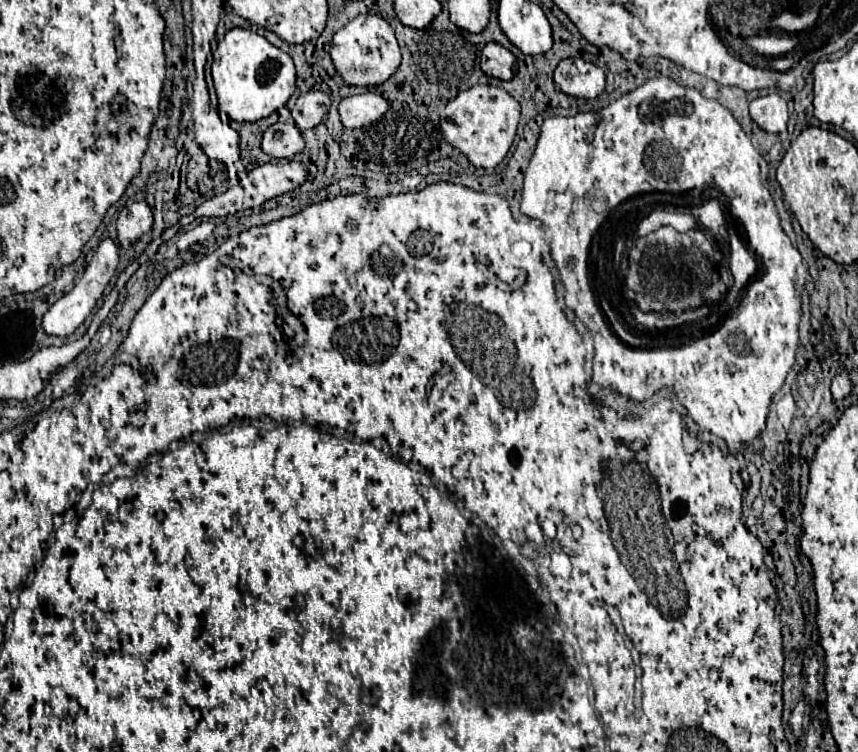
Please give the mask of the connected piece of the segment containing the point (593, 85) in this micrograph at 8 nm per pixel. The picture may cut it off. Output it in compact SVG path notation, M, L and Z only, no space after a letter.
M566 58L554 70L554 82L564 94L576 98L596 98L604 92L606 76L604 70L582 58Z

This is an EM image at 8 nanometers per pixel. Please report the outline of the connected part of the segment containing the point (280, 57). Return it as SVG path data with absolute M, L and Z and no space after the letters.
M232 28L226 32L214 56L212 78L218 104L234 122L258 122L270 116L280 110L296 90L296 69L292 58L252 30Z

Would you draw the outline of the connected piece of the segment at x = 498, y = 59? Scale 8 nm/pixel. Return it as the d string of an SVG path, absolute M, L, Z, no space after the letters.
M488 42L482 48L482 70L488 76L500 78L500 80L510 80L516 70L516 56L504 48L498 42Z

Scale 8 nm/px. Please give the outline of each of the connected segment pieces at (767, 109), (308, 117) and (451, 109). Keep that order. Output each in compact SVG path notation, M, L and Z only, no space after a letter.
M778 94L760 96L750 102L752 120L770 134L786 134L788 124L788 106Z
M310 90L296 100L292 108L292 118L300 130L306 130L318 126L322 118L328 114L328 110L330 110L330 96L320 90Z
M472 86L460 92L454 100L446 104L440 114L440 130L444 140L458 148L476 168L498 166L512 146L516 126L520 120L520 104L508 92L496 86Z

